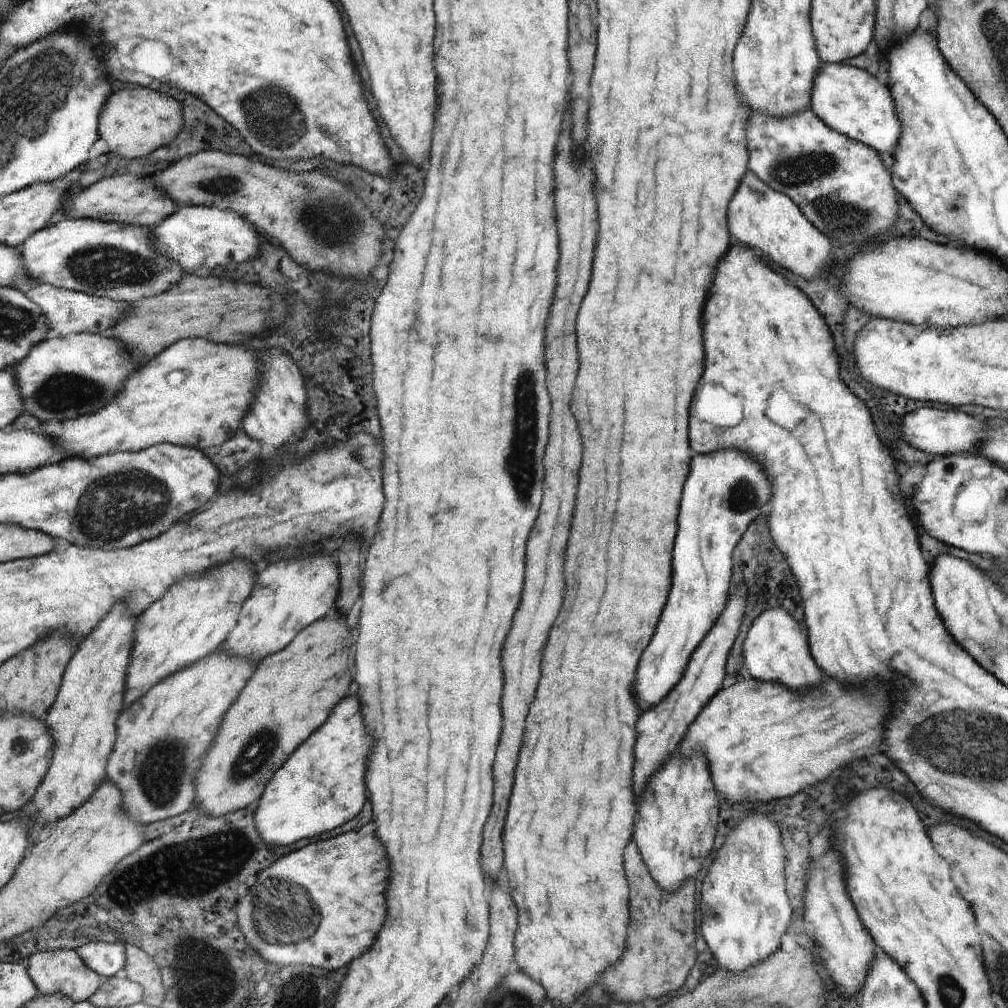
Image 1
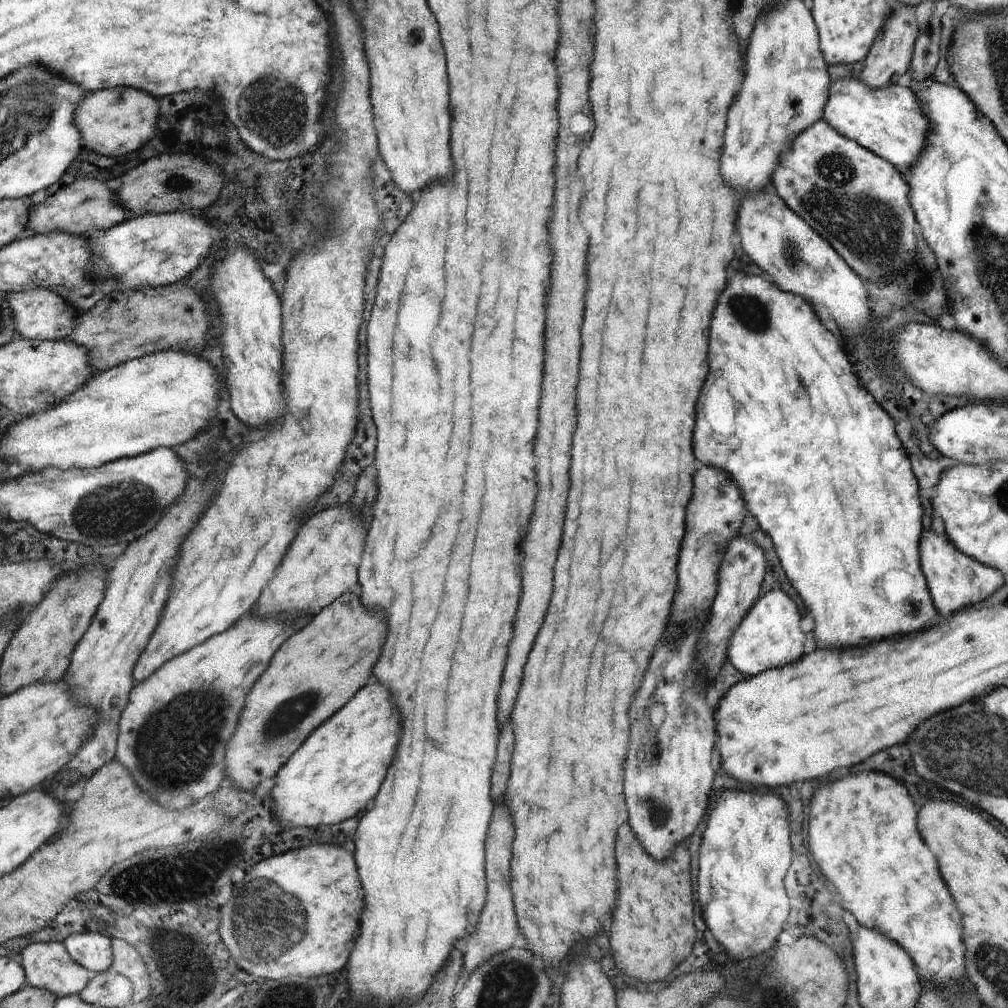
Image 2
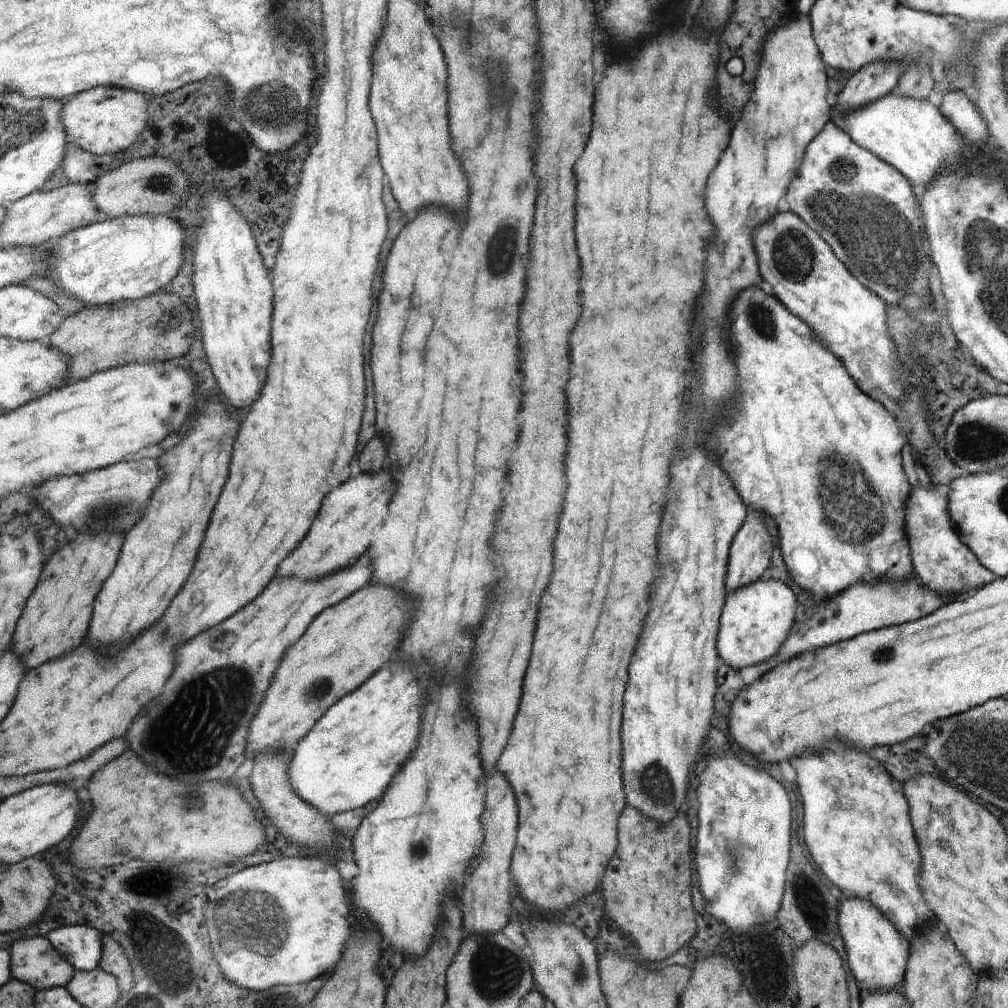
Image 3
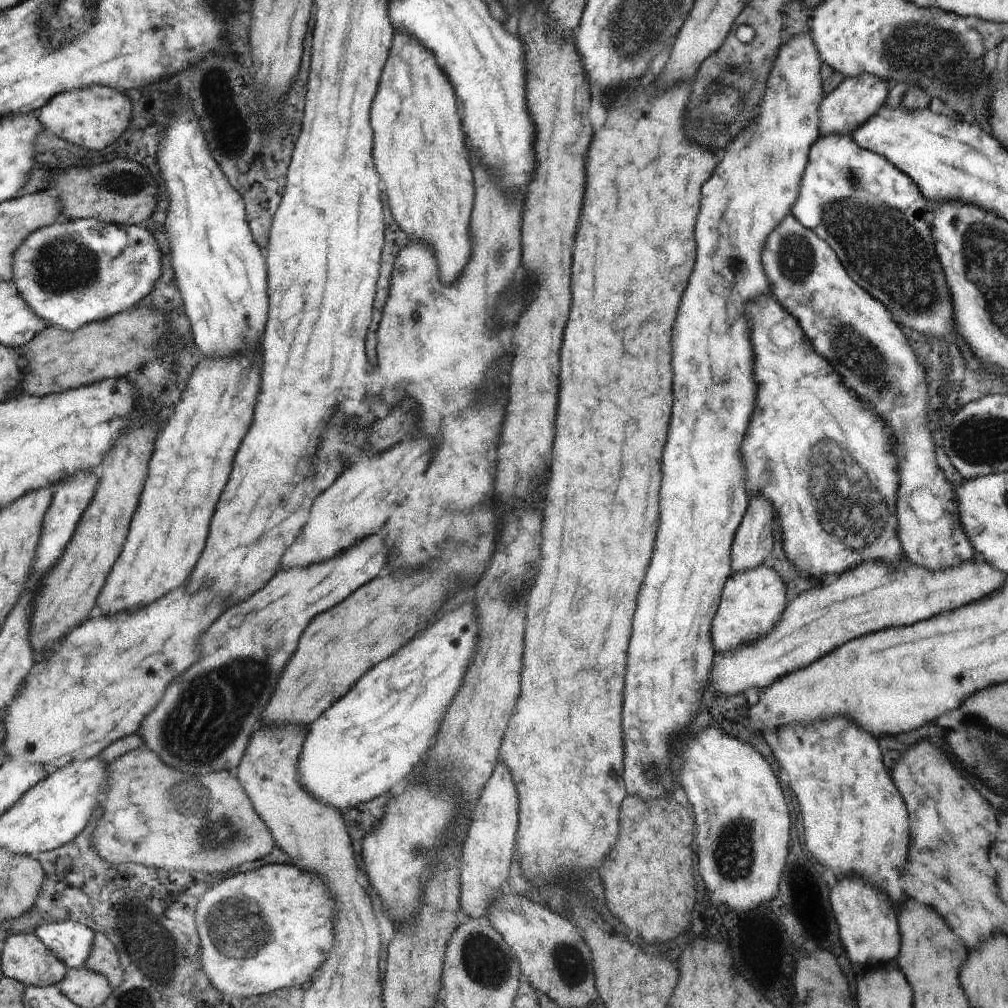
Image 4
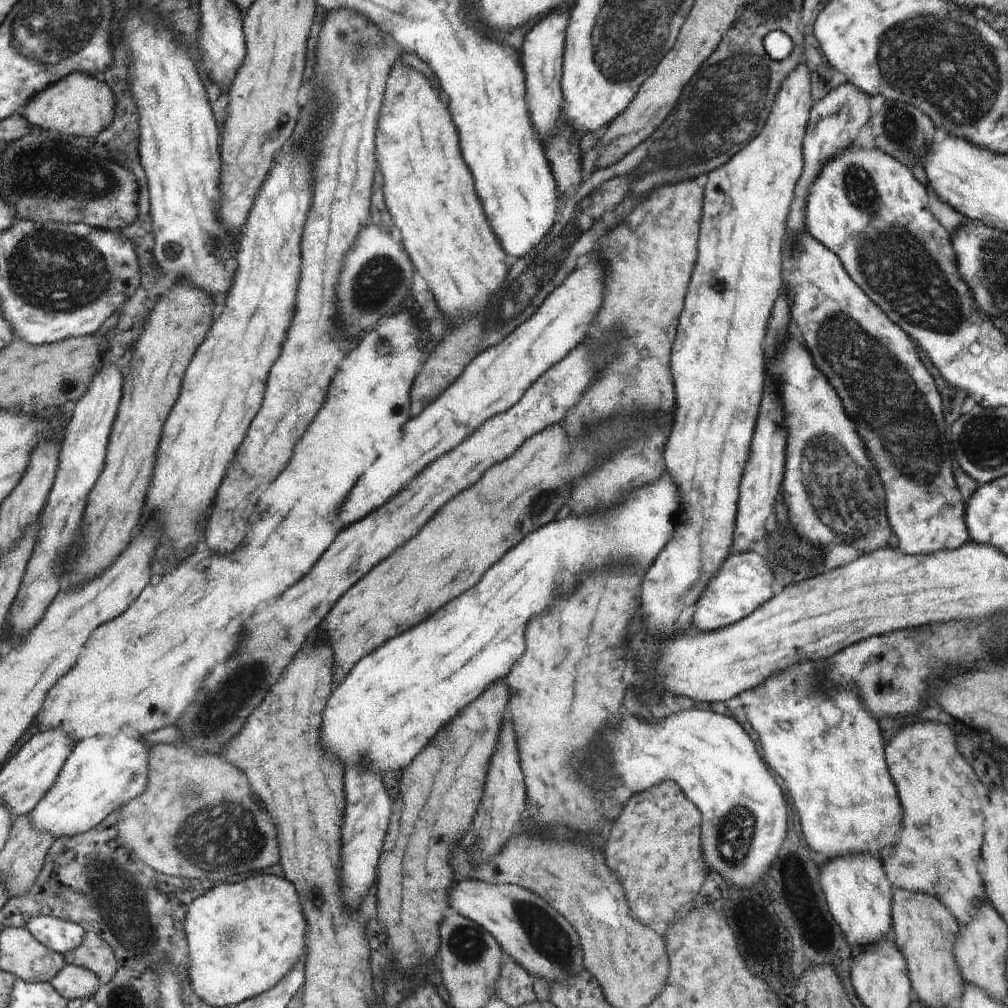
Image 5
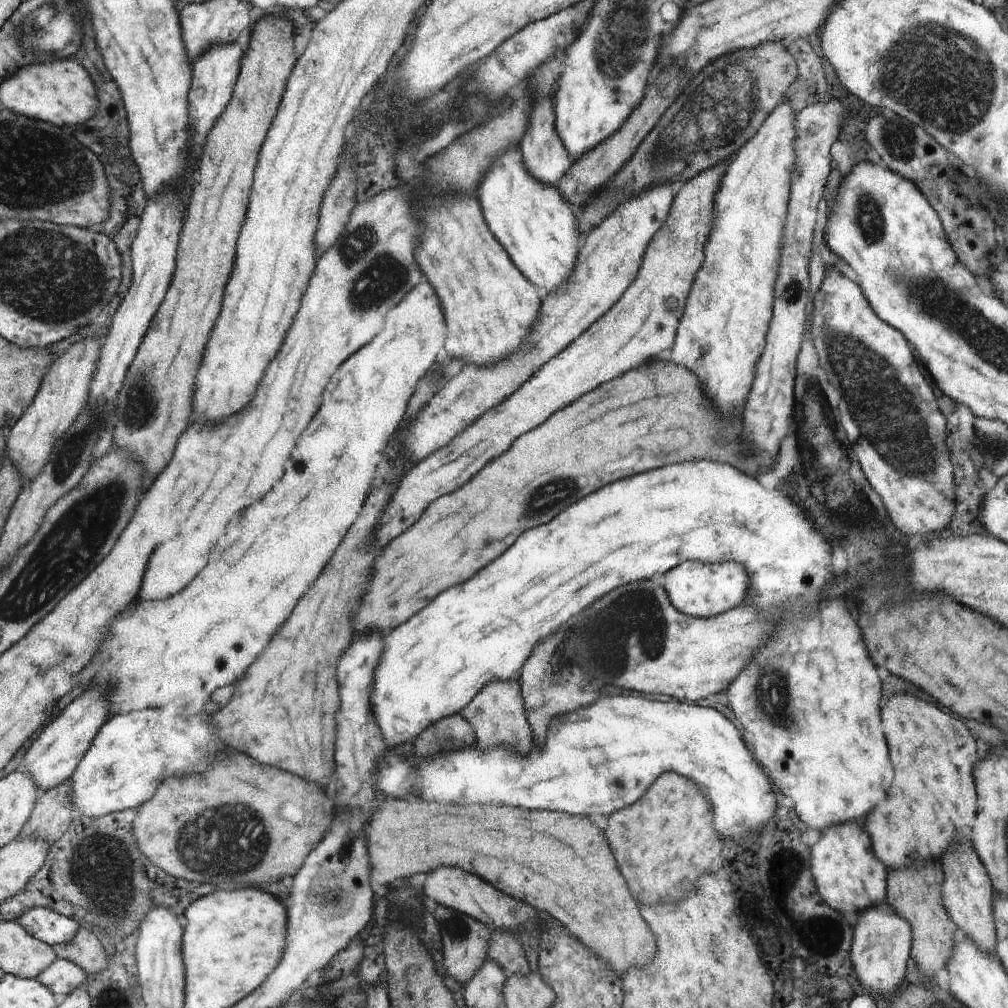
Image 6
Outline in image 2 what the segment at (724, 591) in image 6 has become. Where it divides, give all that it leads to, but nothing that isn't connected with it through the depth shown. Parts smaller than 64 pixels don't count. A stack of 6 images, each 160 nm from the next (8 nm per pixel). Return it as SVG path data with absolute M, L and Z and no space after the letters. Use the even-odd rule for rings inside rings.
M774 589L753 604L733 634L729 644L729 661L745 676L760 675L761 672L800 660L804 656L804 642L806 636L800 630L800 614L796 616L796 604L783 590Z

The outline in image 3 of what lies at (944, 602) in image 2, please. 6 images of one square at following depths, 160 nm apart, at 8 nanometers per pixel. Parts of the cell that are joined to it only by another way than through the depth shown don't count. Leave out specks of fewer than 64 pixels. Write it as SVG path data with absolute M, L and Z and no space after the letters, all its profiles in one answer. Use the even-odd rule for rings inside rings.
M929 482L927 486L919 486L914 490L913 495L909 497L906 516L908 519L906 519L905 529L908 533L909 548L912 550L913 572L925 586L933 589L934 592L940 592L942 596L958 594L963 596L968 590L980 589L980 586L984 586L984 584L988 584L988 582L992 582L996 578L992 572L988 572L985 566L981 564L977 554L961 540L949 512L949 496L940 495L936 485Z

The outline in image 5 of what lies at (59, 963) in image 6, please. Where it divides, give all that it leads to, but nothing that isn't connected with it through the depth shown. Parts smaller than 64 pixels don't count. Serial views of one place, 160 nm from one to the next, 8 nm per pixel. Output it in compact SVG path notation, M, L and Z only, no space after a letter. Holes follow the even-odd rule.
M68 963L66 968L51 980L51 983L69 1001L95 998L102 980L97 972L86 967Z

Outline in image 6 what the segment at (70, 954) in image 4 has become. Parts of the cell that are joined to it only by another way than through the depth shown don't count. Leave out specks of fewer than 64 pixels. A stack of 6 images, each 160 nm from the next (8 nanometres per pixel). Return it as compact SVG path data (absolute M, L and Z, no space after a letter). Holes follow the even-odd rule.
M41 906L30 909L22 916L19 923L40 940L53 946L73 941L82 927L74 917Z

